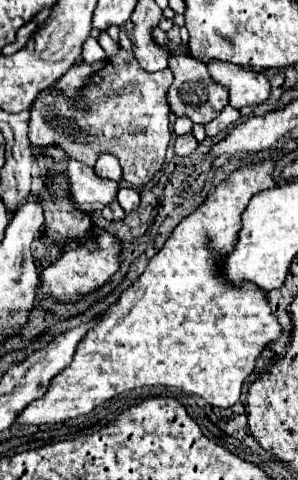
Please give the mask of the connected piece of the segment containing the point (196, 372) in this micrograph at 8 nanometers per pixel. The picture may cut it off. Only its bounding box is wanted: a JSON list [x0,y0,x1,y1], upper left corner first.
[16,160,282,426]

